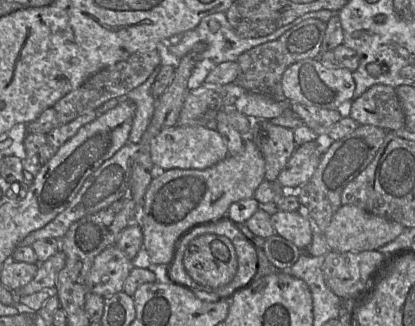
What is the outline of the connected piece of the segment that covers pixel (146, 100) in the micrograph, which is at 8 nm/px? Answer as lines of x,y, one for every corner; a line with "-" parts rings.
159,67
148,79
126,94
126,98
134,103
135,114
129,133
129,143
137,145
150,124
155,110
156,99
152,96
151,87
159,73

